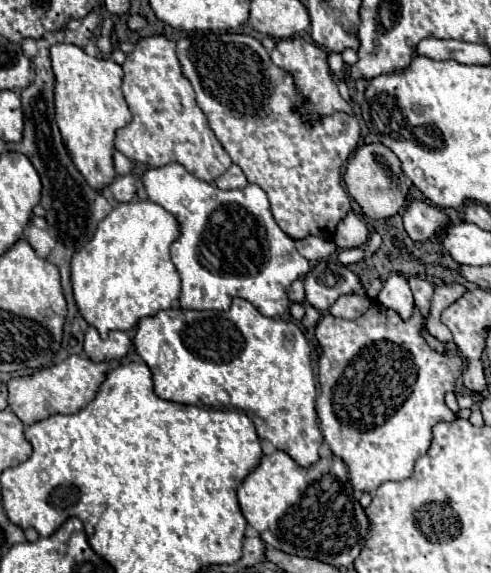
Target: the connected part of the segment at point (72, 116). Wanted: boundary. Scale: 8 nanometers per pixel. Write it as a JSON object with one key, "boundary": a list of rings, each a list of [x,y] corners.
{"boundary":[[[56,43],[50,47],[52,71],[54,71],[54,103],[56,121],[62,139],[70,151],[70,157],[78,171],[94,185],[94,189],[104,189],[112,179],[114,163],[114,133],[116,129],[130,123],[130,109],[122,95],[124,71],[114,59],[90,57],[84,49],[68,43]]]}

